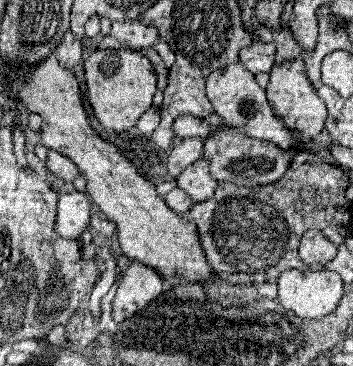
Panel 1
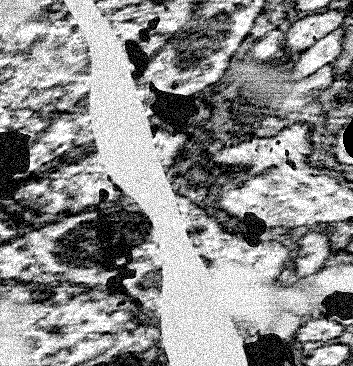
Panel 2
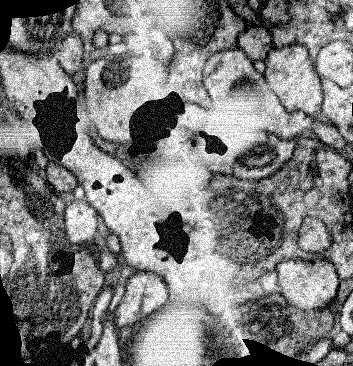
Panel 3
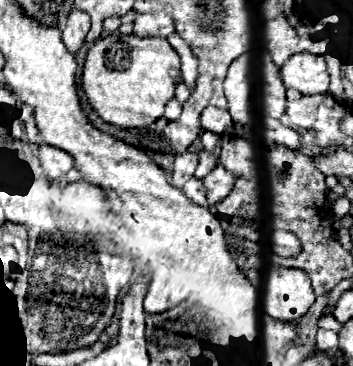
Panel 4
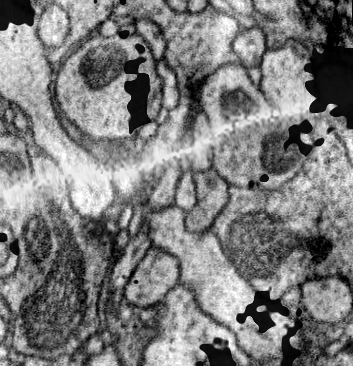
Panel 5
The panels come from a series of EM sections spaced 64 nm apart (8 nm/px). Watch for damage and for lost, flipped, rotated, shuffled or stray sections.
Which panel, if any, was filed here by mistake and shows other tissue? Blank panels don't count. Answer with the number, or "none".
2

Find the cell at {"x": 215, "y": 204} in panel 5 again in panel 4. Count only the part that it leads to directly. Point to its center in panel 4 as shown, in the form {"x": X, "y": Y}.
{"x": 218, "y": 185}

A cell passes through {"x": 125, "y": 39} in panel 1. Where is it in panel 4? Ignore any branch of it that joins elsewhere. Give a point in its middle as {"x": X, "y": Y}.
{"x": 145, "y": 24}

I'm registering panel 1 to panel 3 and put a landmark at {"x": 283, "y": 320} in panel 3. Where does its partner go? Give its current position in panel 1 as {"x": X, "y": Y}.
{"x": 286, "y": 331}

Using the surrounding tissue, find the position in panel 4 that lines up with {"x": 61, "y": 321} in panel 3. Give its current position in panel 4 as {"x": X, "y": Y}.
{"x": 84, "y": 313}

